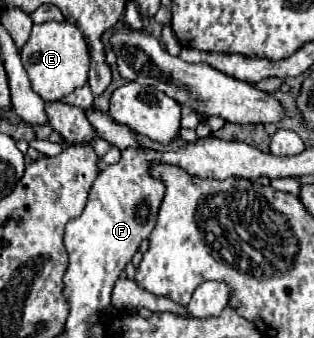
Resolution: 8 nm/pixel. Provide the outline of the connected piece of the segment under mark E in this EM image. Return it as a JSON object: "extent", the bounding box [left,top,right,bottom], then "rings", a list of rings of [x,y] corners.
{"extent":[21,22,89,102],"rings":[[[45,22],[35,24],[29,40],[21,48],[21,62],[31,78],[33,92],[39,94],[45,102],[61,100],[71,94],[75,88],[87,82],[89,72],[89,48],[83,38],[83,32],[69,22]]]}

